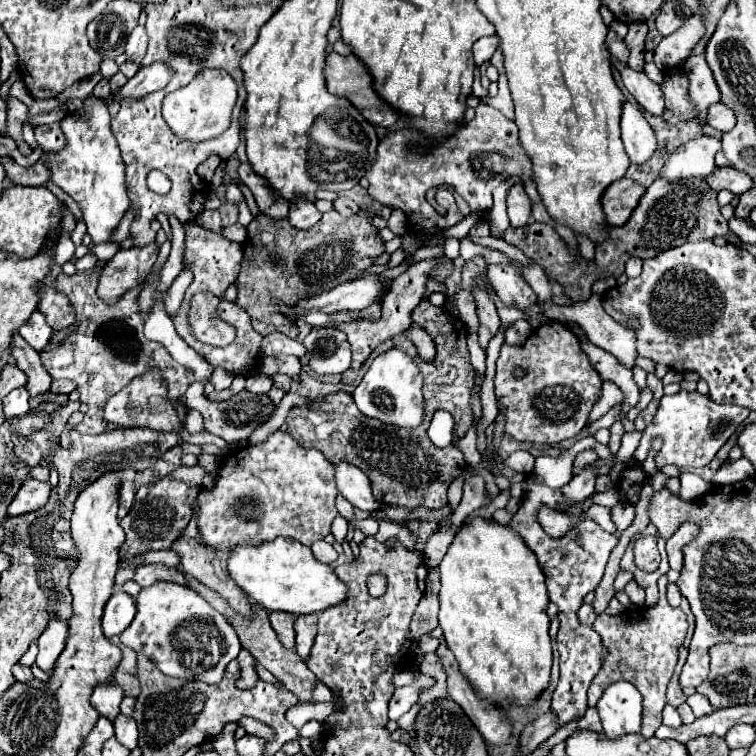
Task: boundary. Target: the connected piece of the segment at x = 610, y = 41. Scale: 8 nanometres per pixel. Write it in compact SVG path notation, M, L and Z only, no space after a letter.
M612 29L608 31L606 37L606 45L607 48L610 49L610 53L622 63L622 65L626 65L626 61L628 61L628 55L630 55L630 51L628 51L628 47L626 47L626 43L616 35Z

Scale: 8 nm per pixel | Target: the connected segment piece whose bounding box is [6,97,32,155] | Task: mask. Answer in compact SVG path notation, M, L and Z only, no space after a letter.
M8 97L6 105L8 105L8 137L14 139L18 151L22 155L30 155L32 147L22 137L22 125L28 119L28 107L22 101L14 99L14 97Z

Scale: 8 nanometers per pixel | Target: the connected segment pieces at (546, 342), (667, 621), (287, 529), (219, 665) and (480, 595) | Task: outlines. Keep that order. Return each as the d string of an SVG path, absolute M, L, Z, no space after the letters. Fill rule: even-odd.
M550 321L538 325L524 345L502 345L494 389L504 415L504 433L516 441L558 445L564 439L576 437L584 429L588 413L602 393L602 379L590 365L578 345L578 337L568 325ZM516 367L526 371L522 379L514 377L512 371Z
M662 597L654 607L640 607L624 611L620 615L598 615L592 623L594 631L602 637L602 645L608 651L602 669L588 687L588 707L596 707L598 697L616 681L628 681L642 693L644 713L642 713L642 737L652 737L662 725L662 709L666 705L666 685L674 673L678 661L678 649L684 643L688 621L682 609L668 605Z
M276 431L266 441L242 449L234 449L220 457L220 477L210 489L202 489L192 505L198 515L198 539L216 551L230 551L240 545L260 545L276 537L290 537L302 545L312 545L330 533L330 525L338 515L334 499L338 495L334 481L334 465L316 449L300 447L288 433Z
M154 583L146 589L140 591L136 597L138 603L138 613L130 627L120 635L120 641L134 651L144 653L150 661L156 663L156 667L170 675L170 677L180 677L180 679L194 679L194 681L206 681L206 683L216 683L222 679L226 665L238 657L240 653L240 641L236 631L224 621L224 617L214 611L214 607L204 601L196 591L176 585L176 583ZM192 621L198 621L194 625ZM178 627L186 629L188 633L196 635L198 641L190 643L202 643L204 647L184 647L176 639ZM204 651L204 653L200 653Z
M474 517L458 531L438 569L442 577L438 619L462 675L478 689L478 695L492 699L500 709L512 705L530 707L550 685L552 667L552 643L548 635L550 619L546 615L548 591L534 553L510 527Z

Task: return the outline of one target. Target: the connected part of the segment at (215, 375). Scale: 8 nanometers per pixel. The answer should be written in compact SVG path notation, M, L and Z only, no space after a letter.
M213 367L213 369L212 377L209 380L214 385L215 390L222 391L229 388L235 376L221 367Z

